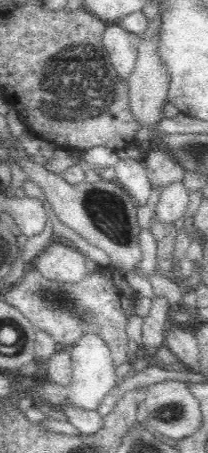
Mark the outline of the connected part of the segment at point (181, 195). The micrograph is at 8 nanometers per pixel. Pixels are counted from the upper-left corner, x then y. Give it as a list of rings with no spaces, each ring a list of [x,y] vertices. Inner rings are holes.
[[[183,181],[171,183],[169,187],[165,187],[161,191],[159,203],[155,207],[155,221],[157,223],[175,223],[179,225],[183,221],[183,213],[187,211],[187,203],[189,203],[189,193],[183,187]]]

